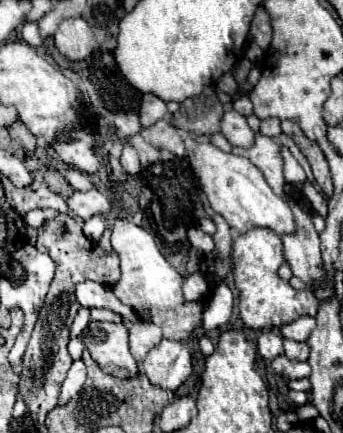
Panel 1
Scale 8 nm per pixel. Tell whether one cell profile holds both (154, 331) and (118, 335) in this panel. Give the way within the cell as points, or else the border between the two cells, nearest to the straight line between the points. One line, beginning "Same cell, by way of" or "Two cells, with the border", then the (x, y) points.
Two cells, with the border (127, 325), (129, 330), (130, 352), (132, 353), (132, 356), (137, 360), (137, 363), (140, 364)

